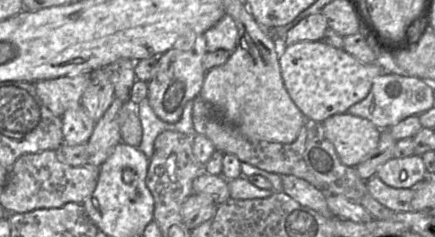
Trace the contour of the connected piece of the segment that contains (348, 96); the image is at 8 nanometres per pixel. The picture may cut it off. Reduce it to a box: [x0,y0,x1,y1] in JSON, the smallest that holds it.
[278,40,392,122]

